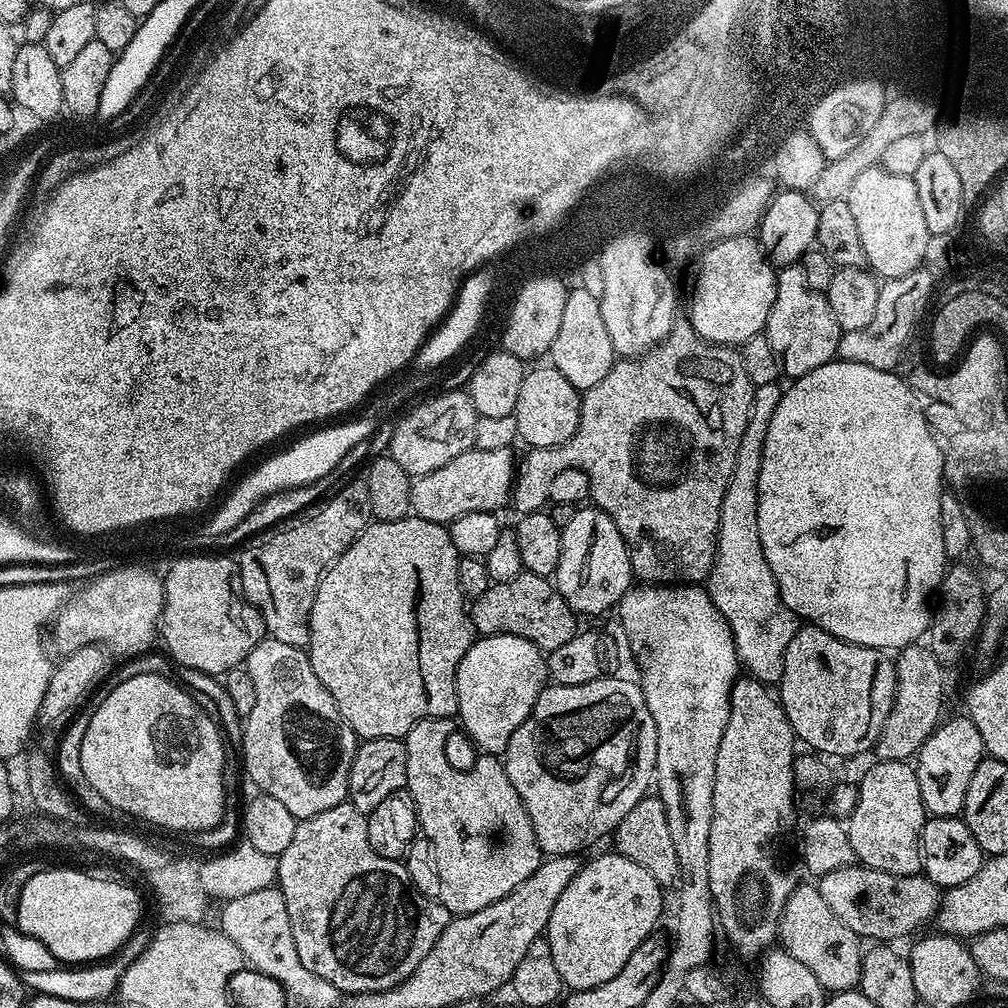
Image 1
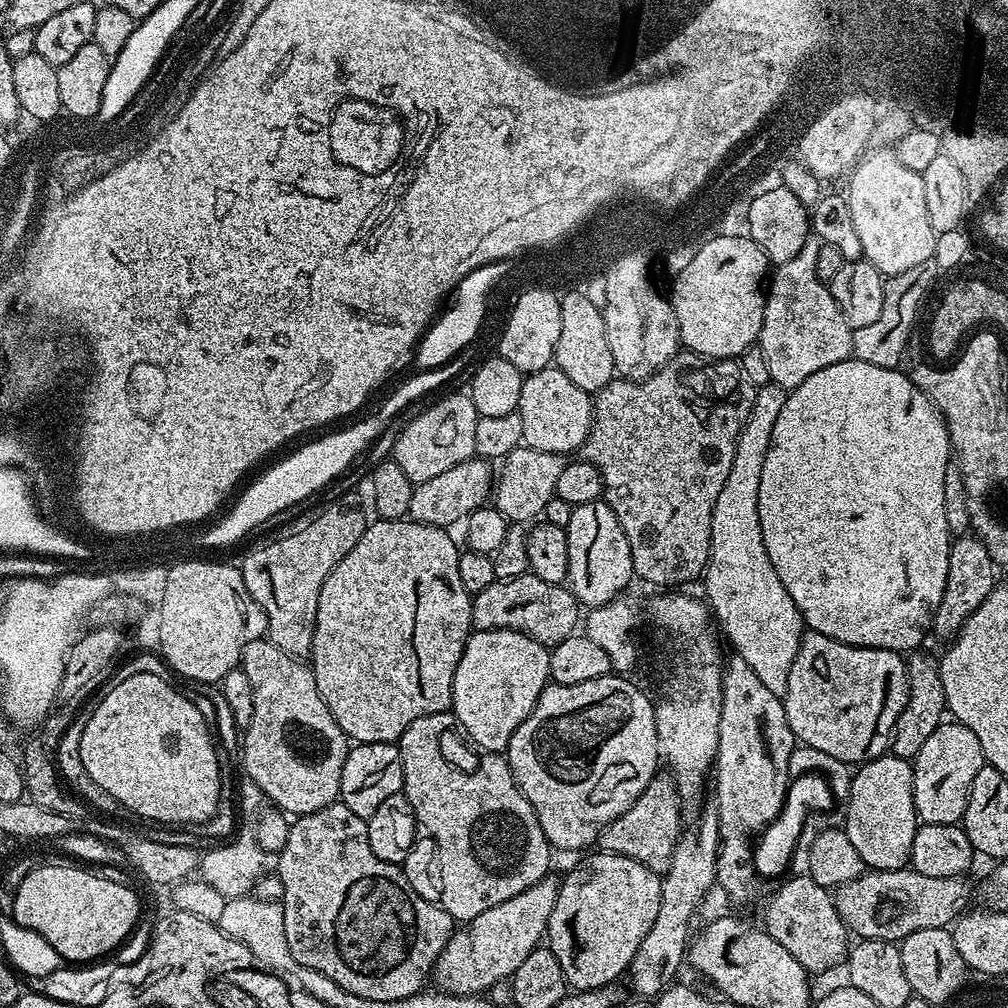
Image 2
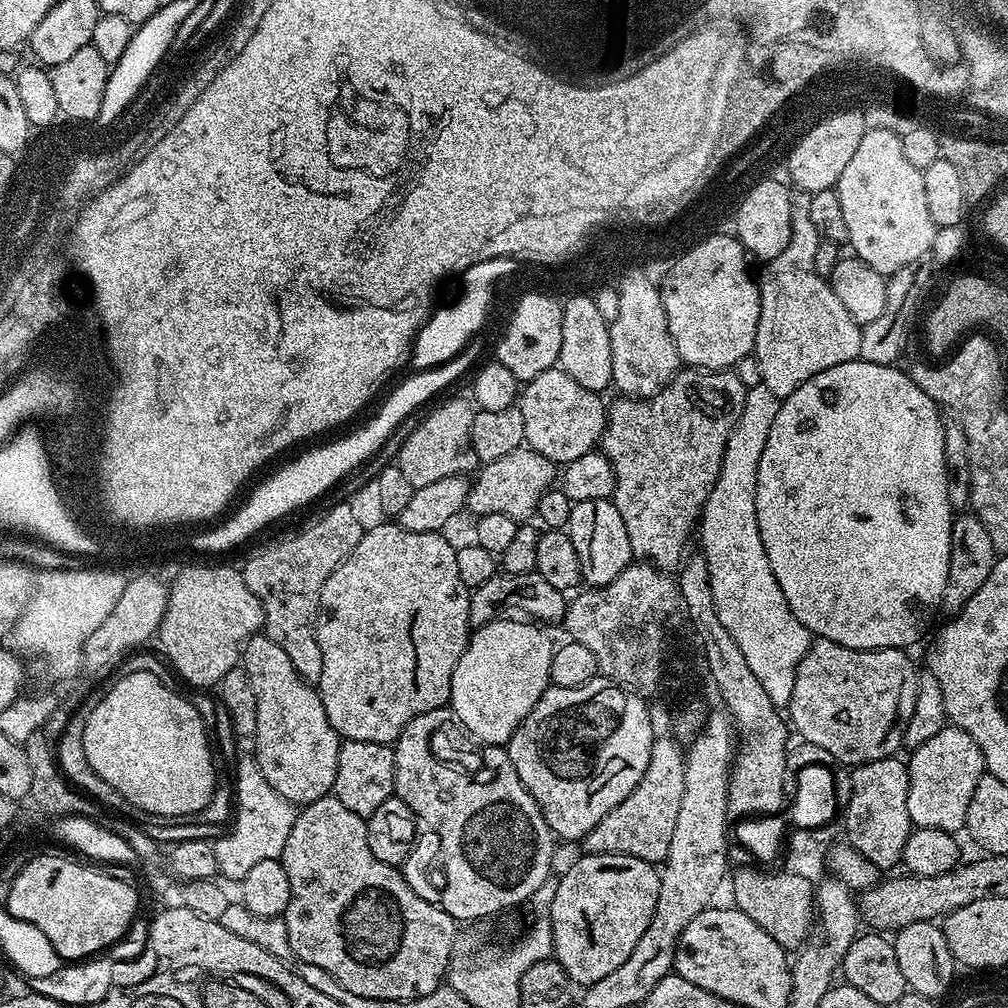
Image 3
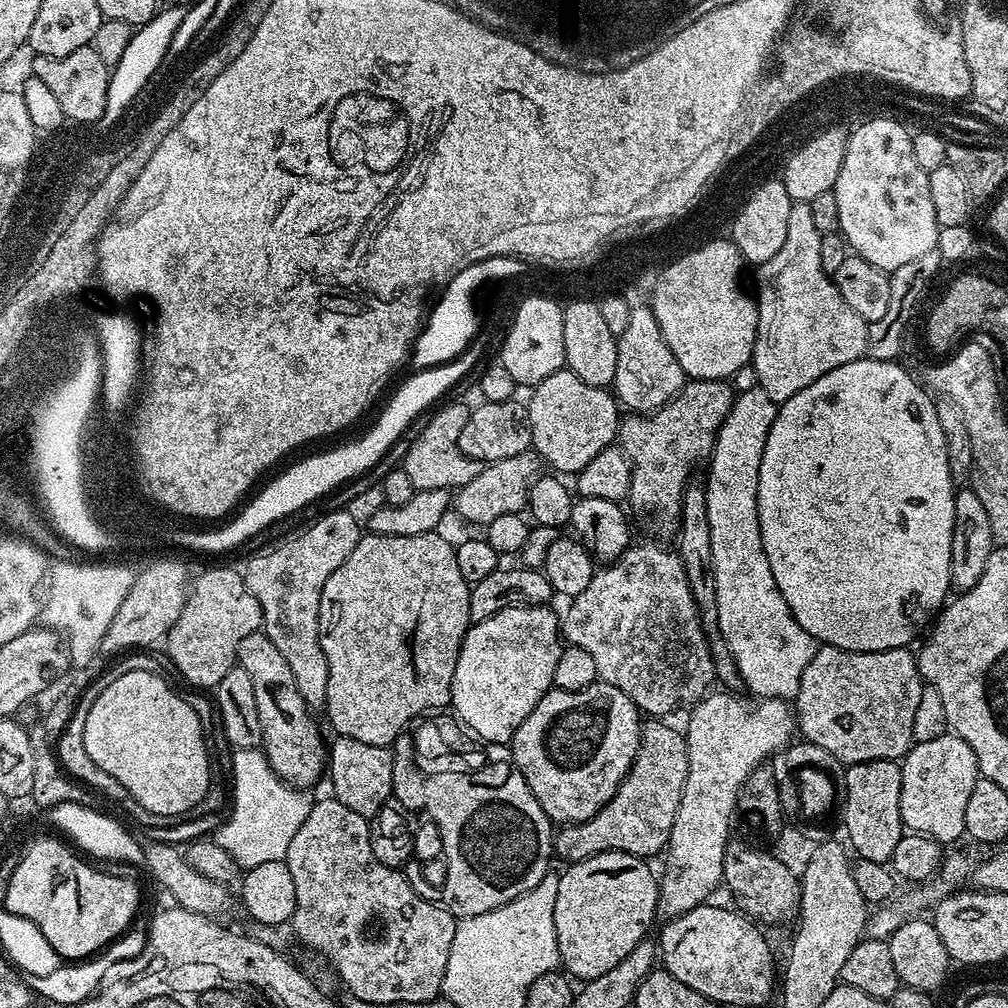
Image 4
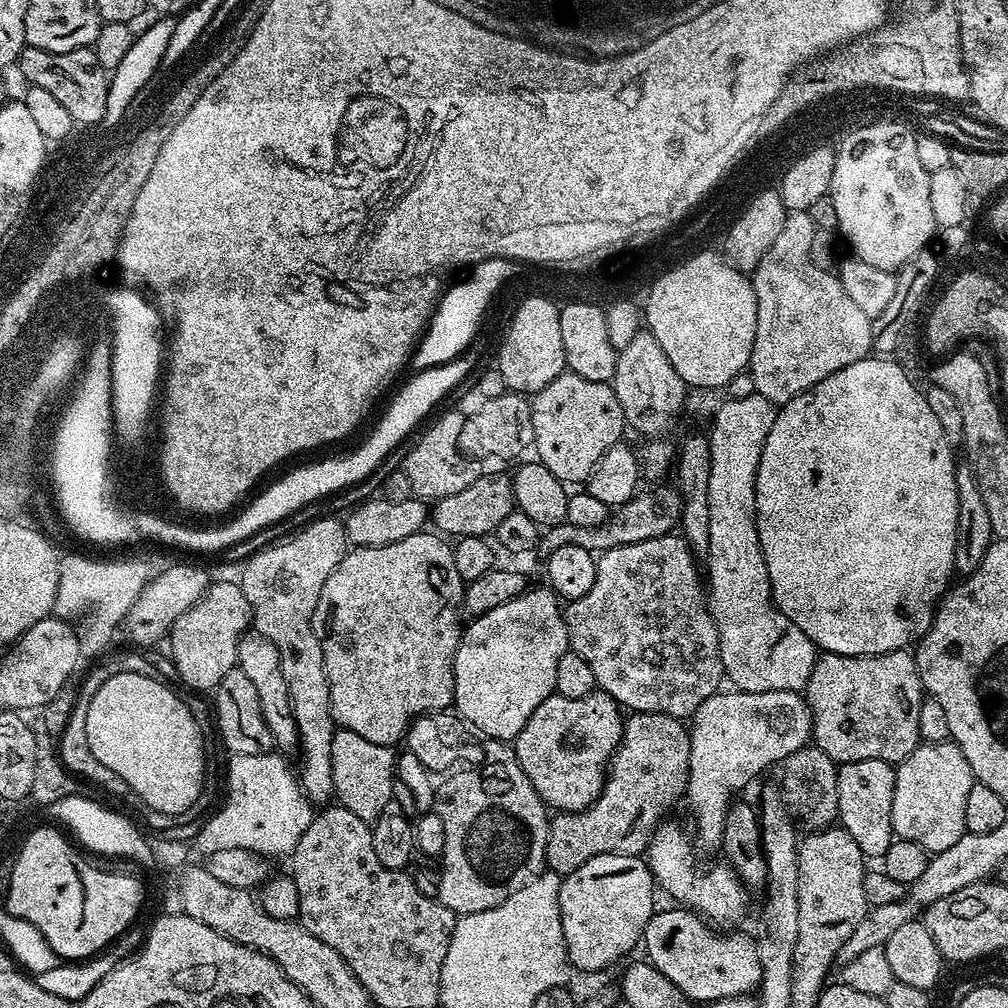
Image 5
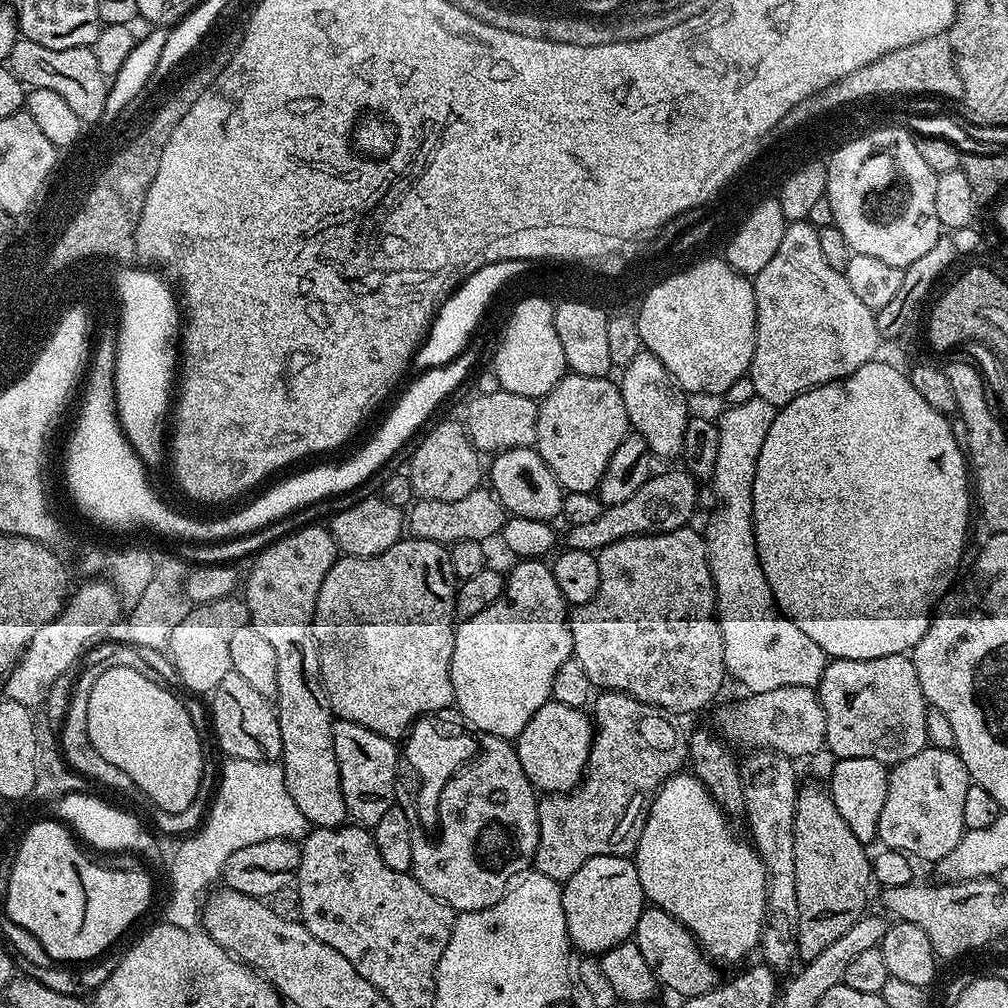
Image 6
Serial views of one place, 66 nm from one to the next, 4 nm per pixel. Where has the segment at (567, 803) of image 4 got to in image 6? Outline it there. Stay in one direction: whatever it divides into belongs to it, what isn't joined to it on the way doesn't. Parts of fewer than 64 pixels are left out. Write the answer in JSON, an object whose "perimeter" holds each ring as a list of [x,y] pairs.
{"perimeter":[[[549,700],[526,722],[522,734],[517,736],[514,747],[518,754],[518,762],[522,762],[522,770],[526,770],[526,778],[532,787],[544,794],[570,792],[584,779],[584,769],[588,767],[588,755],[592,749],[594,720],[583,708],[562,706],[556,700]]]}

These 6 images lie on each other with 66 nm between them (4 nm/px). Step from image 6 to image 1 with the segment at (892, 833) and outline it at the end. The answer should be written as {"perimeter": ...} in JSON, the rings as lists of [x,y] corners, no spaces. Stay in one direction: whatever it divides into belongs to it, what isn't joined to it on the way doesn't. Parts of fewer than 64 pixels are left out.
{"perimeter":[[[960,714],[949,724],[941,723],[933,730],[914,757],[918,790],[922,790],[924,811],[929,817],[960,816],[963,813],[970,778],[974,778],[974,770],[978,770],[985,756],[982,734],[978,734],[978,726],[974,726],[967,715]]]}

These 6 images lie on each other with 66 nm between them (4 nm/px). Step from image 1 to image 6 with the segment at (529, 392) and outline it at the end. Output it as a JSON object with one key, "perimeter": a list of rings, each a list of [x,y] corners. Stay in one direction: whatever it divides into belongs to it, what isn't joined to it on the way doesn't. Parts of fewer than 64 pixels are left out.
{"perimeter":[[[573,372],[562,377],[539,401],[534,447],[565,493],[595,493],[610,458],[614,458],[614,450],[629,434],[626,402],[622,402],[619,383],[608,376],[590,378]]]}

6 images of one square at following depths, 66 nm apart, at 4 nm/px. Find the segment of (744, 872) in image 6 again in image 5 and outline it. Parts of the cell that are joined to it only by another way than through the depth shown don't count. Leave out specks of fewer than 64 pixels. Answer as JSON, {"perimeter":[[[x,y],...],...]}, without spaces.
{"perimeter":[[[672,818],[665,819],[656,827],[652,840],[648,843],[646,859],[648,868],[652,871],[652,879],[656,881],[659,891],[673,896],[677,905],[699,912],[705,920],[716,926],[736,926],[748,908],[749,889],[741,884],[736,873],[727,863],[719,862],[713,868],[703,868],[696,861],[696,852],[692,849],[694,840],[684,833],[680,824],[675,824]]]}

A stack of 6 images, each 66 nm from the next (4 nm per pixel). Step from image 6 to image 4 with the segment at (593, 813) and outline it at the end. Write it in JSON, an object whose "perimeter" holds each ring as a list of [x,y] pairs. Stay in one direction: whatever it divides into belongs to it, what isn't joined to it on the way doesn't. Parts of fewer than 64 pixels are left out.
{"perimeter":[[[652,718],[641,727],[640,749],[634,759],[632,768],[626,774],[626,778],[618,786],[614,798],[581,824],[569,824],[561,827],[554,836],[554,852],[564,862],[585,860],[591,856],[597,856],[603,852],[625,852],[641,858],[653,858],[665,851],[670,838],[670,830],[674,826],[674,814],[678,814],[678,806],[682,802],[682,786],[686,786],[686,774],[688,773],[688,742],[683,731],[671,728],[668,722],[660,718]]]}

